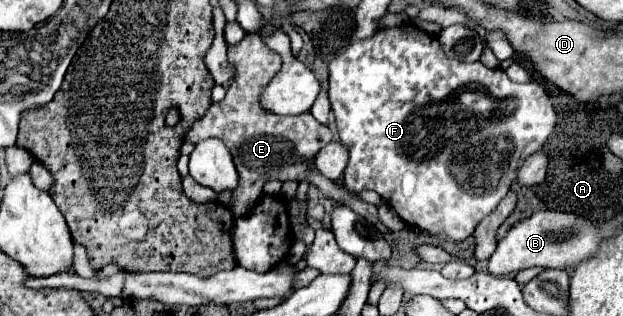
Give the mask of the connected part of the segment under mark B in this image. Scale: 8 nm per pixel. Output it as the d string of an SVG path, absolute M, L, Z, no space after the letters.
M537 211L529 219L515 223L505 237L497 241L497 249L489 259L489 273L509 275L527 267L541 265L545 269L563 269L567 265L579 265L593 257L599 249L601 237L587 219L565 211Z

